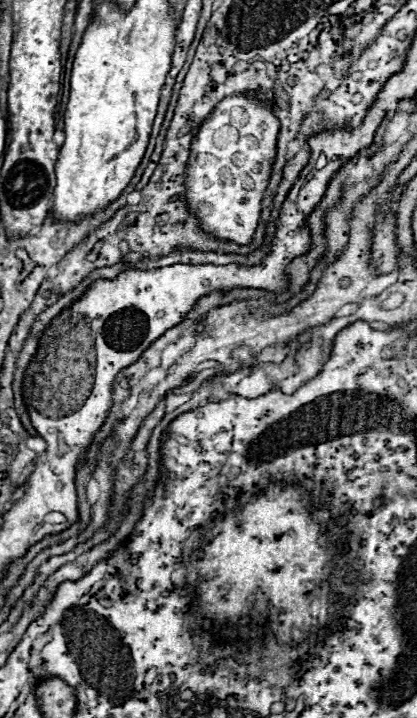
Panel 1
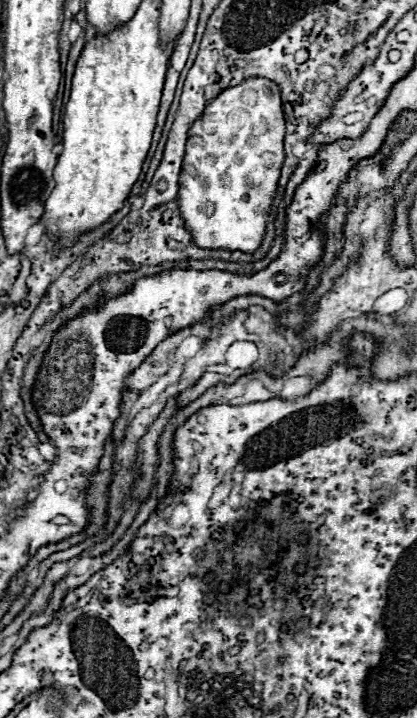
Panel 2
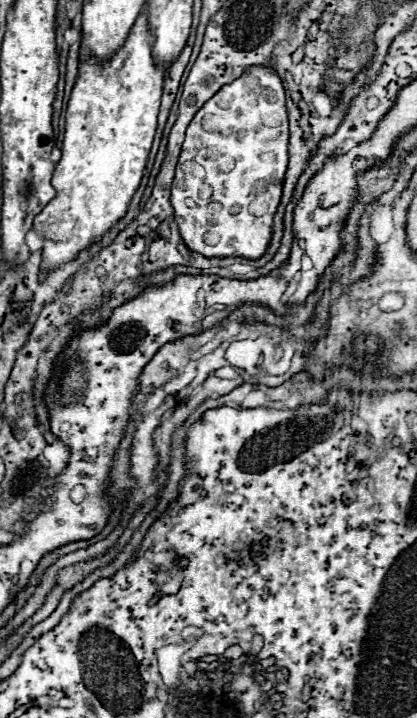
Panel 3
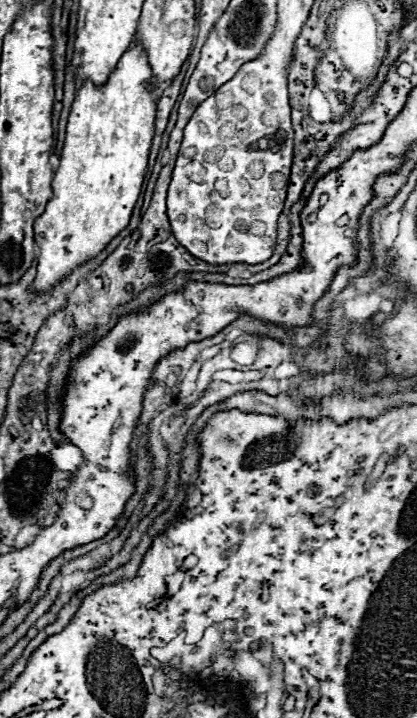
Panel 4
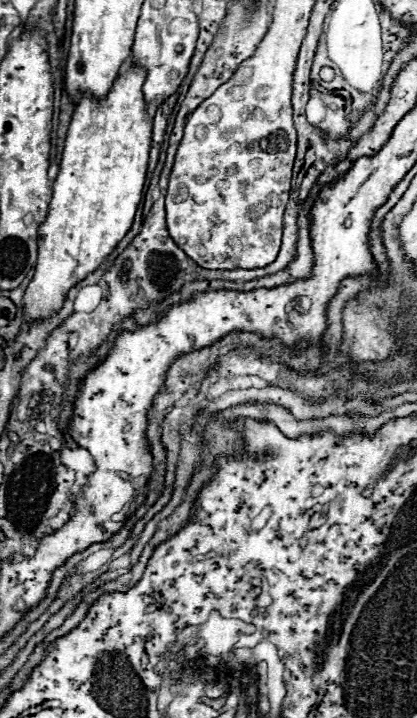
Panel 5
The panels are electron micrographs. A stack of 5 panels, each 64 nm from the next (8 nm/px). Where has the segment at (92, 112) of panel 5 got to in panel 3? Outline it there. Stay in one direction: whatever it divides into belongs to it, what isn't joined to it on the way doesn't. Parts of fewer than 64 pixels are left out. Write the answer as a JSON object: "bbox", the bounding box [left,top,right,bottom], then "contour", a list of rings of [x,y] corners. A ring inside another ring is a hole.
{"bbox":[34,14,164,272],"contour":[[[144,14],[138,16],[124,46],[114,54],[110,62],[106,62],[104,66],[96,60],[80,64],[78,78],[66,110],[62,158],[56,164],[52,176],[56,198],[50,200],[48,206],[34,218],[34,230],[40,232],[42,238],[46,238],[42,246],[42,272],[50,272],[50,268],[60,268],[62,264],[68,264],[70,260],[74,260],[74,256],[78,256],[78,252],[98,242],[126,216],[132,196],[144,176],[146,160],[154,140],[162,84],[164,72],[152,60],[152,34],[148,32]]]}

